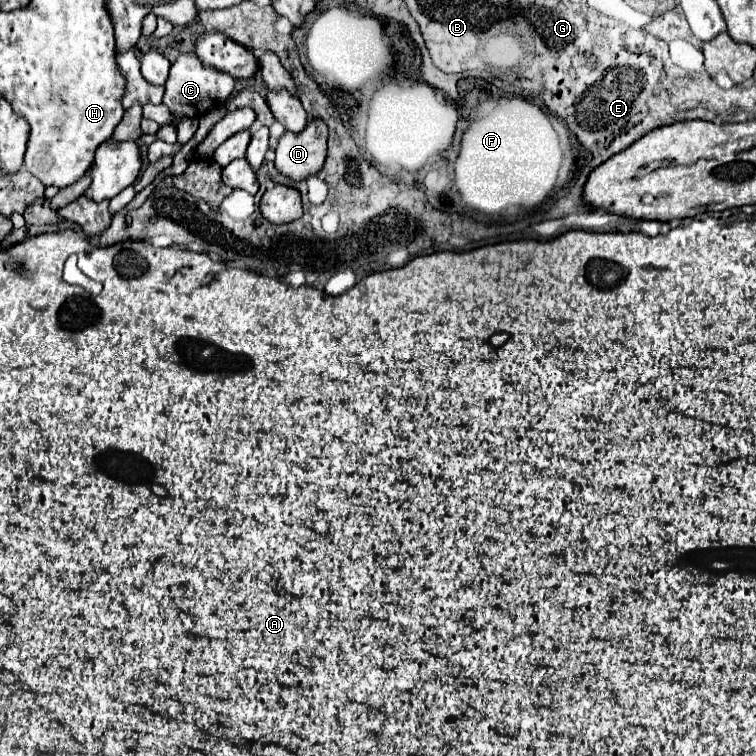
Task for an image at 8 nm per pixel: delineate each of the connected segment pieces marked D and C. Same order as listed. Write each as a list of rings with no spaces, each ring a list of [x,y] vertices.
[[[320,118],[310,120],[310,124],[298,134],[284,132],[276,148],[276,168],[296,182],[316,174],[326,158],[326,138],[328,128]]]
[[[182,54],[182,56],[172,64],[170,76],[168,76],[168,80],[166,80],[164,86],[166,86],[166,92],[164,92],[162,104],[170,110],[170,114],[172,114],[172,124],[164,124],[154,135],[142,134],[139,141],[147,146],[150,145],[150,142],[154,142],[154,140],[164,140],[164,142],[168,142],[168,144],[176,142],[176,138],[178,138],[178,122],[184,120],[184,118],[202,116],[204,112],[208,112],[208,110],[214,108],[216,104],[226,102],[228,96],[230,96],[232,90],[234,90],[234,78],[206,68],[206,66],[196,58],[196,54]]]

